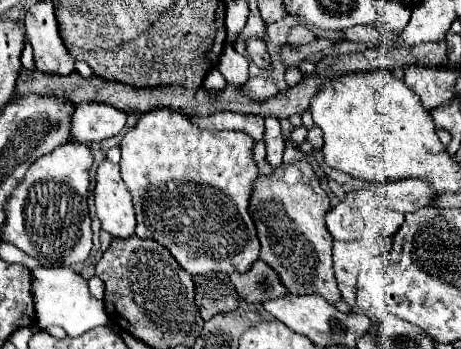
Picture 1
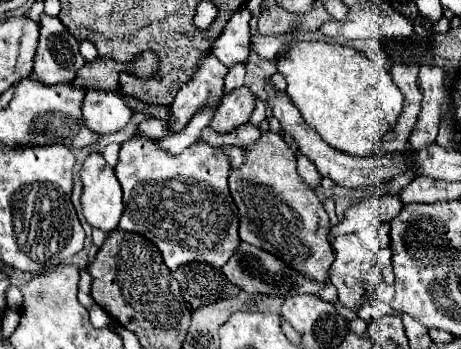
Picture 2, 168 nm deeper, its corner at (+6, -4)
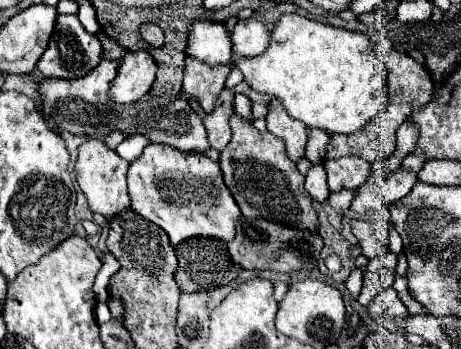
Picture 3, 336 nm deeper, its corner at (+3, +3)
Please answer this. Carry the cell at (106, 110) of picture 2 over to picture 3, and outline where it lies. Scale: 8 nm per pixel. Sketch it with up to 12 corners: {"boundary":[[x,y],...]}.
{"boundary":[[127,51],[111,97],[139,101],[155,81],[147,51]]}

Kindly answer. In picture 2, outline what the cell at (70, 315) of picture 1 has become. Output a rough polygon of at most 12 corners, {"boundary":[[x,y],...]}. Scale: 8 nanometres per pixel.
{"boundary":[[100,306],[88,308],[94,328],[110,326],[110,318]]}

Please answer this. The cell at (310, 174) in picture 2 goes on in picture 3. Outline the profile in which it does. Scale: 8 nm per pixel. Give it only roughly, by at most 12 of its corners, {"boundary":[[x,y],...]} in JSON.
{"boundary":[[311,165],[305,175],[305,189],[317,203],[329,197],[327,171]]}

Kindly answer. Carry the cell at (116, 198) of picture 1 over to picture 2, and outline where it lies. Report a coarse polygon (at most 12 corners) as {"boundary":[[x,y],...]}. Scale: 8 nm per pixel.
{"boundary":[[102,154],[82,166],[82,212],[110,234],[122,216],[120,182]]}

